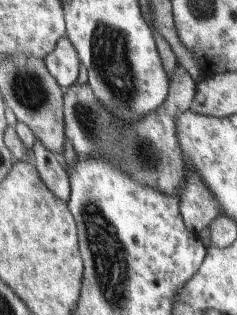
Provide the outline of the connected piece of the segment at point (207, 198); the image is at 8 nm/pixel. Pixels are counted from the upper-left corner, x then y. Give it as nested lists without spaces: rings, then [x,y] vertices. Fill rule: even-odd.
[[[195,172],[186,175],[185,187],[179,195],[179,216],[185,228],[193,235],[197,236],[221,213],[209,186],[205,186]]]

